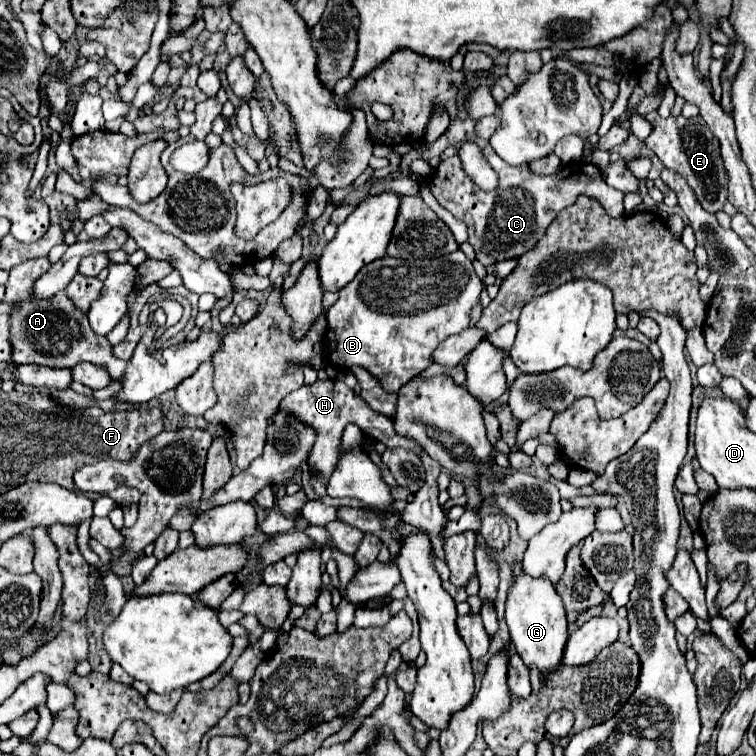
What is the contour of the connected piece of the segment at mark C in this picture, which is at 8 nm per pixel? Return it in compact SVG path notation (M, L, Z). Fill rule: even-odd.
M490 146L484 148L484 156L492 170L498 174L496 192L484 192L482 188L478 188L462 170L458 156L442 160L440 166L434 168L434 172L428 178L424 178L424 184L430 188L432 196L440 202L440 206L450 210L458 220L468 224L468 242L474 246L476 260L484 266L508 258L520 258L534 246L534 242L542 238L556 214L562 208L572 206L576 198L582 194L600 200L600 206L606 210L608 216L624 216L624 194L610 188L604 182L600 168L590 162L564 166L562 170L550 176L536 176L528 166L512 168L510 164L504 164L504 160L500 160L500 156L496 156L496 152Z

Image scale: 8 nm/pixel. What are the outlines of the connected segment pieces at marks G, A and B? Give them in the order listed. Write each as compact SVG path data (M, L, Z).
M514 562L512 576L514 580L506 600L506 624L510 628L512 646L526 662L526 666L536 664L542 676L546 676L560 666L560 658L564 654L564 646L568 640L568 620L564 604L546 576L544 578L528 576L526 572L522 572L520 562Z
M34 258L10 268L10 278L6 282L4 302L16 304L10 312L12 328L12 362L14 364L38 364L48 368L72 368L80 362L90 362L106 368L112 380L120 378L126 370L126 362L112 356L110 342L104 336L96 336L88 324L88 316L80 312L66 296L58 292L48 300L36 300L32 292L22 292L22 286L34 286L34 282L50 268L48 258Z
M462 250L432 260L400 260L388 256L374 260L356 274L356 280L340 290L338 302L326 312L328 332L322 340L322 356L328 364L340 370L360 366L368 370L386 392L398 392L400 386L416 378L434 362L432 352L440 342L452 334L460 334L464 328L478 324L482 316L480 292L482 282Z

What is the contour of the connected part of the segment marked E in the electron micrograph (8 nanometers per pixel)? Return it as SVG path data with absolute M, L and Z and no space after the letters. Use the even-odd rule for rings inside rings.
M650 112L644 118L652 124L650 136L644 140L646 148L650 148L666 168L670 168L686 178L688 186L692 186L692 190L696 192L696 198L700 200L704 210L708 210L710 214L716 214L720 210L730 216L738 214L738 208L734 208L728 202L728 188L726 188L728 174L724 172L724 162L720 158L720 144L716 140L716 136L712 136L708 126L704 124L702 116L696 116L692 122L692 120L686 120L684 116L660 118L658 112ZM688 124L694 124L694 132L688 130ZM688 134L694 134L694 138Z

